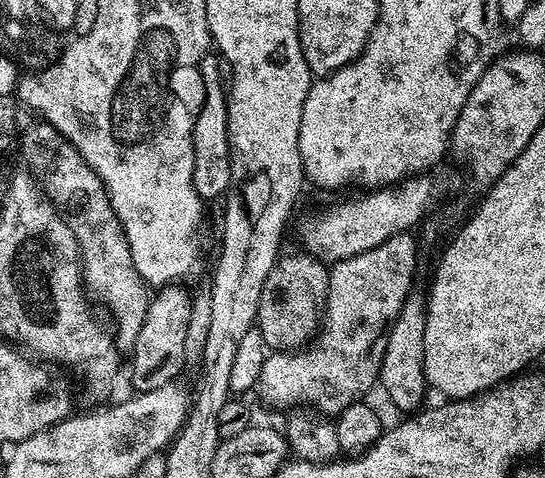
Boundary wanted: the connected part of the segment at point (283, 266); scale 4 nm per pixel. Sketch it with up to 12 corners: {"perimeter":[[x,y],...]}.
{"perimeter":[[279,258],[255,324],[266,347],[291,352],[320,327],[329,266]]}

